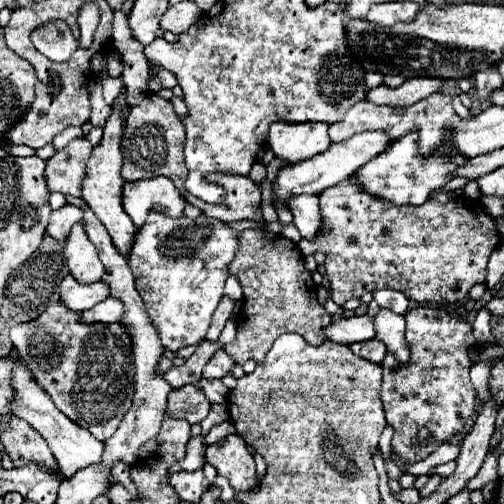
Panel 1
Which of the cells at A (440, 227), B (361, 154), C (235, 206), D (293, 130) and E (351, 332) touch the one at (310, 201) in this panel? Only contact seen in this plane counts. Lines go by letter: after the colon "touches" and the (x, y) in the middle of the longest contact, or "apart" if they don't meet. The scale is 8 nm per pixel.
A: touches (321, 222)
B: touches (300, 194)
C: apart
D: apart
E: apart

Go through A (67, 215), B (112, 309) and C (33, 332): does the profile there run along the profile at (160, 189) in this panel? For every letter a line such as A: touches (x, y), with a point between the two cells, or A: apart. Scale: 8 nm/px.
A: apart
B: apart
C: apart

